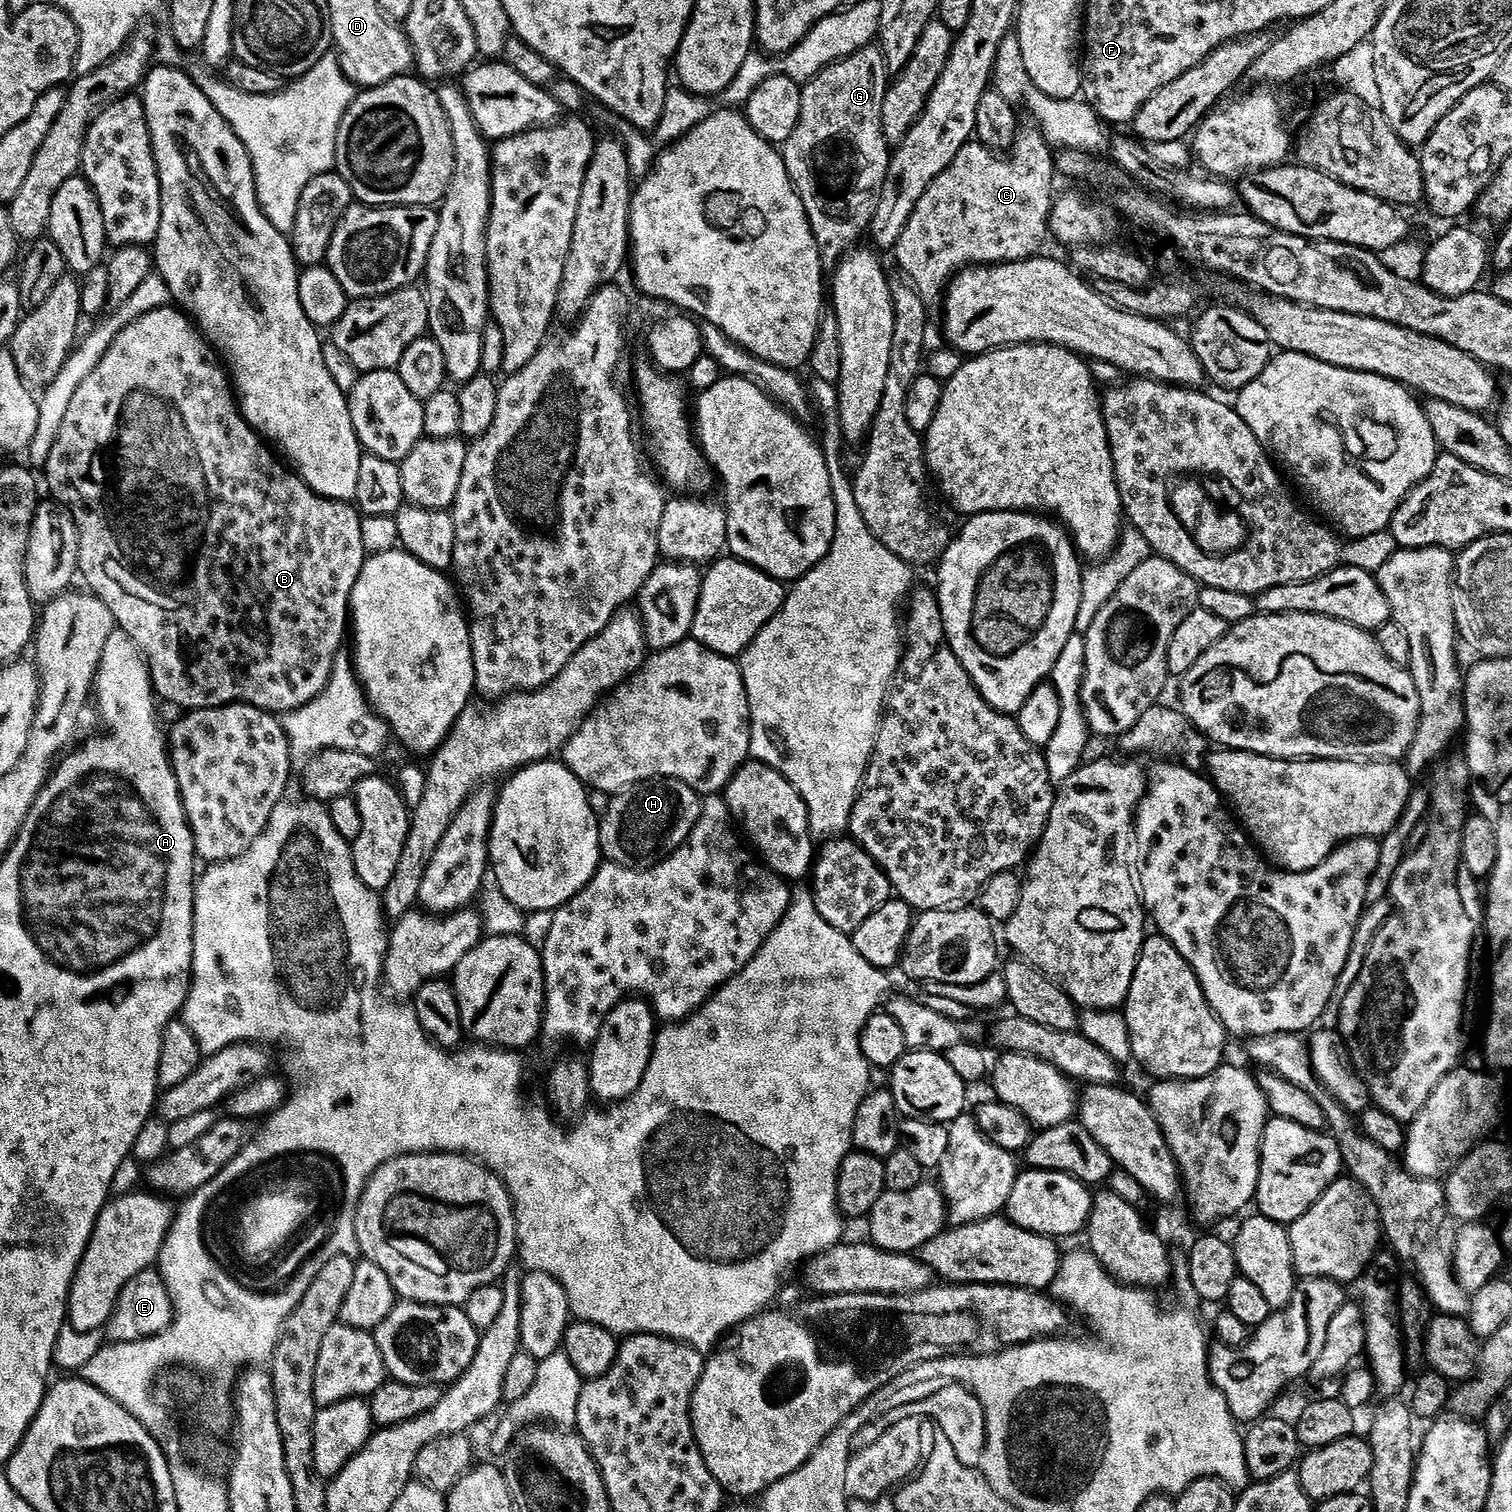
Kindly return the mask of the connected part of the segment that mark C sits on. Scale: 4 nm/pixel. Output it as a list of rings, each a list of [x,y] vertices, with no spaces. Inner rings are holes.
[[[1025,127],[1019,133],[1006,154],[992,151],[979,142],[962,146],[962,150],[958,150],[958,158],[954,158],[954,162],[950,162],[934,182],[930,182],[918,206],[914,206],[914,214],[910,214],[910,222],[906,222],[906,230],[902,230],[902,238],[898,238],[896,243],[894,257],[895,267],[916,284],[923,297],[939,297],[952,277],[966,268],[1031,260],[1043,249],[1040,247],[1044,239],[1050,236],[1054,203],[1052,179],[1057,179],[1058,173],[1053,149],[1041,129],[1031,127]]]

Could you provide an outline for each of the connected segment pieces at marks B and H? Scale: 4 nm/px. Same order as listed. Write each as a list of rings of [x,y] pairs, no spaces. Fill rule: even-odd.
[[[169,306],[150,310],[149,313],[142,314],[134,322],[130,322],[130,326],[126,326],[120,331],[118,338],[114,338],[110,350],[106,350],[106,354],[102,358],[102,362],[98,362],[98,366],[94,366],[94,374],[90,374],[90,378],[86,378],[86,382],[82,382],[82,386],[78,386],[78,390],[74,390],[74,398],[66,410],[66,418],[62,418],[62,427],[58,430],[58,438],[54,438],[54,450],[50,450],[50,458],[46,465],[47,472],[48,488],[52,491],[51,499],[55,503],[64,505],[78,526],[78,538],[80,539],[79,575],[82,577],[82,580],[84,576],[85,582],[89,584],[85,585],[90,589],[92,595],[98,597],[102,602],[106,602],[110,614],[114,614],[117,629],[125,632],[136,643],[137,650],[143,654],[144,659],[148,662],[152,691],[156,693],[157,697],[163,703],[165,700],[168,704],[177,704],[180,710],[221,708],[227,704],[249,704],[255,708],[261,708],[264,712],[287,714],[289,712],[297,712],[302,706],[314,702],[324,693],[332,680],[332,671],[336,665],[336,657],[341,655],[343,648],[340,647],[343,644],[345,647],[346,637],[350,632],[352,591],[358,582],[358,574],[362,574],[362,566],[366,559],[366,553],[362,546],[362,513],[356,507],[355,503],[347,500],[331,500],[325,496],[319,496],[299,474],[293,471],[265,443],[260,433],[249,426],[246,418],[240,412],[238,397],[234,391],[234,385],[229,373],[226,371],[225,365],[218,359],[217,353],[202,335],[200,329],[196,327],[195,323],[179,307]]]
[[[660,777],[659,780],[643,780],[634,786],[624,788],[611,797],[608,809],[602,812],[600,820],[600,850],[605,861],[617,864],[623,868],[652,868],[660,864],[669,856],[669,849],[656,848],[652,841],[652,835],[664,836],[667,832],[672,832],[675,828],[684,828],[685,833],[694,830],[694,826],[700,817],[700,806],[702,803],[701,793],[696,792],[686,782],[678,778]]]

